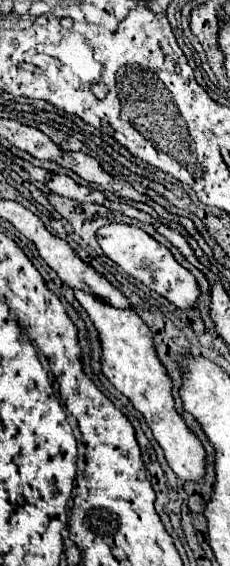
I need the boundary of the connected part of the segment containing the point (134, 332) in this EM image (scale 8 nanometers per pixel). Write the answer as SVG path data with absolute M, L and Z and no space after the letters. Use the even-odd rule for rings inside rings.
M74 290L74 296L80 302L80 306L88 312L92 324L98 330L98 340L102 348L100 352L102 374L144 416L146 424L150 426L156 442L162 446L164 456L170 468L176 472L176 476L182 482L200 480L204 476L204 448L200 440L186 428L180 414L174 410L172 380L168 378L162 362L156 358L152 332L148 330L148 326L130 308L114 308L108 302L82 290Z

